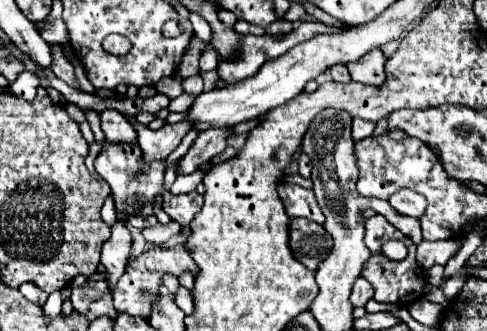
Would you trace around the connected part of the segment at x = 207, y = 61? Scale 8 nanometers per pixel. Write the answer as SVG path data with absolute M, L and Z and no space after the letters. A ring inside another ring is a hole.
M207 46L207 50L205 50L203 56L201 56L201 62L199 62L201 70L203 70L203 72L215 70L215 68L217 68L217 62L219 62L219 54L217 54L211 46Z

